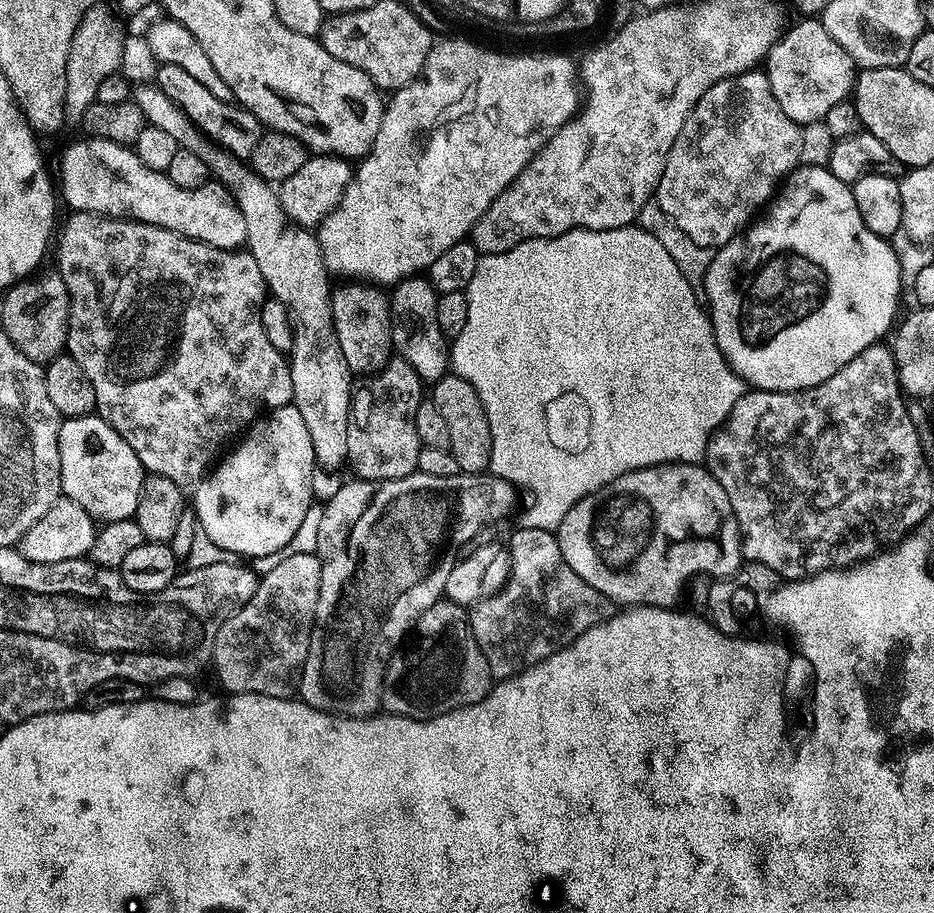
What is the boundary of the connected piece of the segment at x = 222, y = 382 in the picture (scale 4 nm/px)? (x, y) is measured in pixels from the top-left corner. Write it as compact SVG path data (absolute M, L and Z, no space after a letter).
M72 212L69 217L64 229L63 224L59 229L58 239L54 244L54 264L62 274L62 282L66 282L68 291L67 355L72 356L78 366L82 366L82 374L86 374L86 378L90 380L90 386L94 388L98 415L128 443L134 454L138 454L144 469L162 478L170 478L170 482L174 482L174 486L179 488L195 489L213 467L217 457L225 451L224 443L227 440L235 441L245 429L255 424L269 410L293 403L292 366L289 357L279 352L266 338L266 330L262 330L260 306L266 299L262 270L258 270L258 262L254 262L252 253L247 250L215 248L153 224L110 216L94 216L91 212Z

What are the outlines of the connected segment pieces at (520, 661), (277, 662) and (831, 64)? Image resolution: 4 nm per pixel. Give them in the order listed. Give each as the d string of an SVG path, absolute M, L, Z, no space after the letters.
M523 526L517 529L517 532L506 540L507 547L514 553L510 560L507 582L493 596L478 601L471 609L472 616L470 615L470 635L478 642L497 681L518 676L525 668L533 668L538 662L561 652L586 630L609 620L614 614L613 601L607 600L601 592L594 590L594 586L582 582L582 578L578 578L578 574L570 570L570 562L562 558L562 550L549 529Z
M303 552L302 554L294 554L292 558L281 562L274 570L266 573L265 576L259 577L256 585L256 593L250 598L250 602L246 602L233 616L222 626L222 630L218 630L218 638L214 642L214 650L212 651L211 667L216 667L216 676L220 679L220 684L225 688L225 693L235 694L266 694L270 698L282 698L287 700L297 695L300 686L300 675L304 669L306 662L306 654L310 646L310 638L312 637L312 627L316 625L316 611L318 610L318 598L320 597L320 583L322 582L322 566L320 565L319 556Z
M800 18L800 21L789 30L788 33L781 35L776 43L772 45L766 57L766 71L770 90L782 114L790 118L795 124L807 126L815 122L823 121L825 114L833 106L845 103L849 99L852 85L856 83L858 65L852 61L850 54L826 34L826 26L821 24L816 18Z

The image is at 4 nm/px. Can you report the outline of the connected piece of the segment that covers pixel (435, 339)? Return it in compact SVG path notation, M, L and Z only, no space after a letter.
M423 275L407 276L390 292L392 347L401 360L410 362L420 379L435 382L450 372L450 341L438 326L438 293Z

